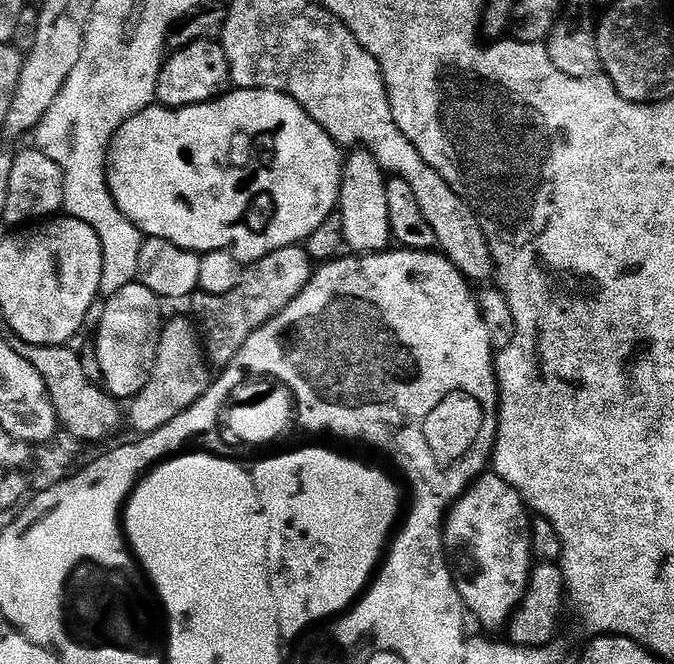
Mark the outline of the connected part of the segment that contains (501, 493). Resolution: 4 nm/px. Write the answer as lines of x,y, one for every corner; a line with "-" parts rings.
485,474
475,484
469,486
448,509
442,525
442,535
444,551
450,561
456,589
471,619
473,616
484,628
503,629
512,619
513,612
520,607
524,591
528,588
528,578
532,575
534,567
530,516
524,501
501,476

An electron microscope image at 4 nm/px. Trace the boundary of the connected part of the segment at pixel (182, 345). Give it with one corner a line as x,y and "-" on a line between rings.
172,320
169,324
167,321
160,329
160,338
156,341
156,359
146,386
137,396
132,397
126,408
127,423
128,420
132,423
132,428
136,434
147,434
166,426
166,422
178,418
178,414
182,414
194,402
198,402
198,398
208,389
210,368
206,363
206,353
193,321
188,320

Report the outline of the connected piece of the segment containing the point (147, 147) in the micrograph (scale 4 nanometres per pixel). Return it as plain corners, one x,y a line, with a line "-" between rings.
265,88
228,90
207,104
195,104
189,108
153,106
142,110
116,131
106,157
108,192
112,201
117,210
145,237
165,240
182,250
197,254
229,252
242,266
255,264
256,261
266,258
266,254
274,254
274,250
295,248
307,240
310,234
314,234
314,230
318,230
318,226
322,226
322,222
326,222
329,216
337,211
340,202
341,171
342,152
336,143
289,96

